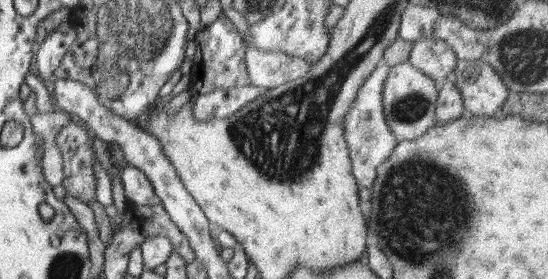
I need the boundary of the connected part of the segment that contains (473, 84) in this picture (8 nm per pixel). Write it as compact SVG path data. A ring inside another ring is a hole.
M459 56L451 78L462 95L464 107L474 116L499 116L504 101L513 95L505 87L501 75L480 59Z

